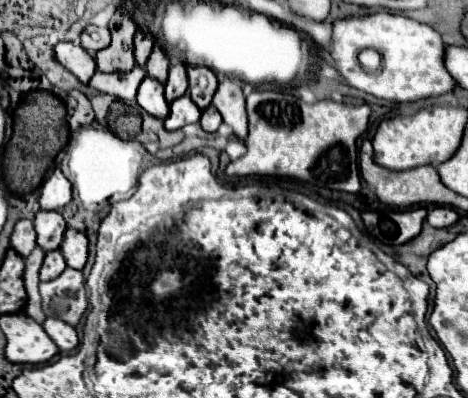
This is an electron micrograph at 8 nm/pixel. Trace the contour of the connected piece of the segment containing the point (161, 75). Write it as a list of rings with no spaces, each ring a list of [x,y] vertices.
[[[156,44],[150,58],[148,58],[148,62],[146,62],[148,76],[152,76],[152,78],[156,78],[158,82],[164,84],[168,80],[168,66],[170,66],[170,62],[168,62],[166,52],[162,50],[162,46]]]

